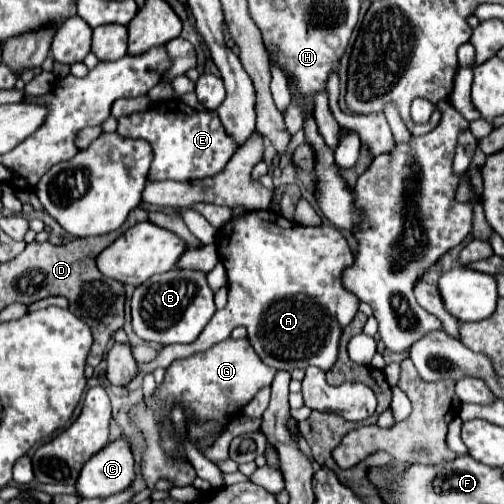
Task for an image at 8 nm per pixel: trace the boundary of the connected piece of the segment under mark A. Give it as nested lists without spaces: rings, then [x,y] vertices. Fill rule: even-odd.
[[[252,210],[240,218],[234,218],[230,220],[222,230],[218,230],[220,234],[216,234],[216,248],[218,248],[218,256],[226,268],[226,274],[228,274],[228,304],[224,310],[218,310],[212,320],[208,322],[208,326],[202,330],[202,334],[192,342],[192,344],[182,344],[182,346],[164,346],[160,356],[154,360],[154,362],[148,362],[148,364],[138,364],[138,374],[148,374],[148,372],[154,372],[156,368],[168,368],[174,360],[182,360],[182,358],[190,358],[194,356],[196,352],[204,352],[208,350],[210,346],[226,340],[230,336],[230,332],[236,328],[236,326],[246,326],[248,330],[248,340],[252,344],[252,348],[258,352],[258,356],[262,358],[262,362],[266,362],[268,366],[276,368],[276,370],[294,370],[294,368],[306,368],[306,366],[318,366],[322,370],[328,370],[334,362],[336,362],[336,354],[338,354],[338,338],[344,330],[346,324],[350,324],[350,320],[354,318],[354,314],[358,312],[358,298],[354,298],[354,294],[350,294],[344,286],[342,286],[342,270],[346,270],[346,266],[350,266],[350,262],[354,262],[354,254],[346,242],[346,238],[340,234],[340,230],[336,230],[334,226],[298,226],[298,224],[292,224],[288,220],[284,220],[280,214],[272,214],[270,210]]]

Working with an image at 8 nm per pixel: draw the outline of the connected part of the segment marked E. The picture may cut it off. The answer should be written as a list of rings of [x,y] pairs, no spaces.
[[[164,102],[154,110],[136,112],[118,118],[118,134],[124,138],[144,138],[154,150],[148,172],[150,180],[198,180],[224,170],[238,144],[230,138],[216,112],[198,112],[182,102]]]

